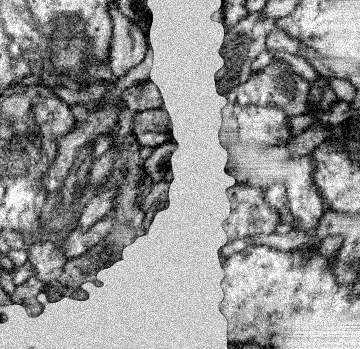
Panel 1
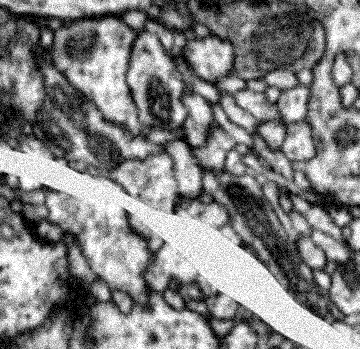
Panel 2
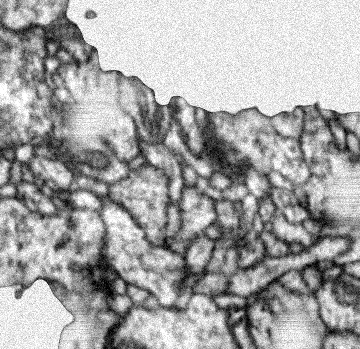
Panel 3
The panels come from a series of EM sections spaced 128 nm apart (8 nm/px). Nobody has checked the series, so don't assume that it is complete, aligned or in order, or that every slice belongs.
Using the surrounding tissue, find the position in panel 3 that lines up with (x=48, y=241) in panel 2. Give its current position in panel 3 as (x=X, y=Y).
(x=54, y=227)

